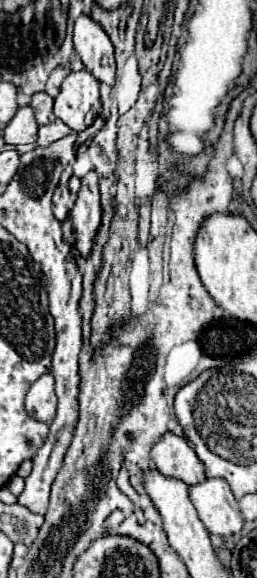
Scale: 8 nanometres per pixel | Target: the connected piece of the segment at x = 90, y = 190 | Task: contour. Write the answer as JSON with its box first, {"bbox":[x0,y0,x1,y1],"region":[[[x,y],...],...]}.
{"bbox":[70,171,102,257],"region":[[[90,171],[82,177],[82,187],[78,191],[76,205],[70,211],[70,221],[74,229],[74,249],[76,255],[88,257],[94,247],[94,237],[98,235],[98,225],[102,223],[102,205],[98,197],[98,177]]]}

